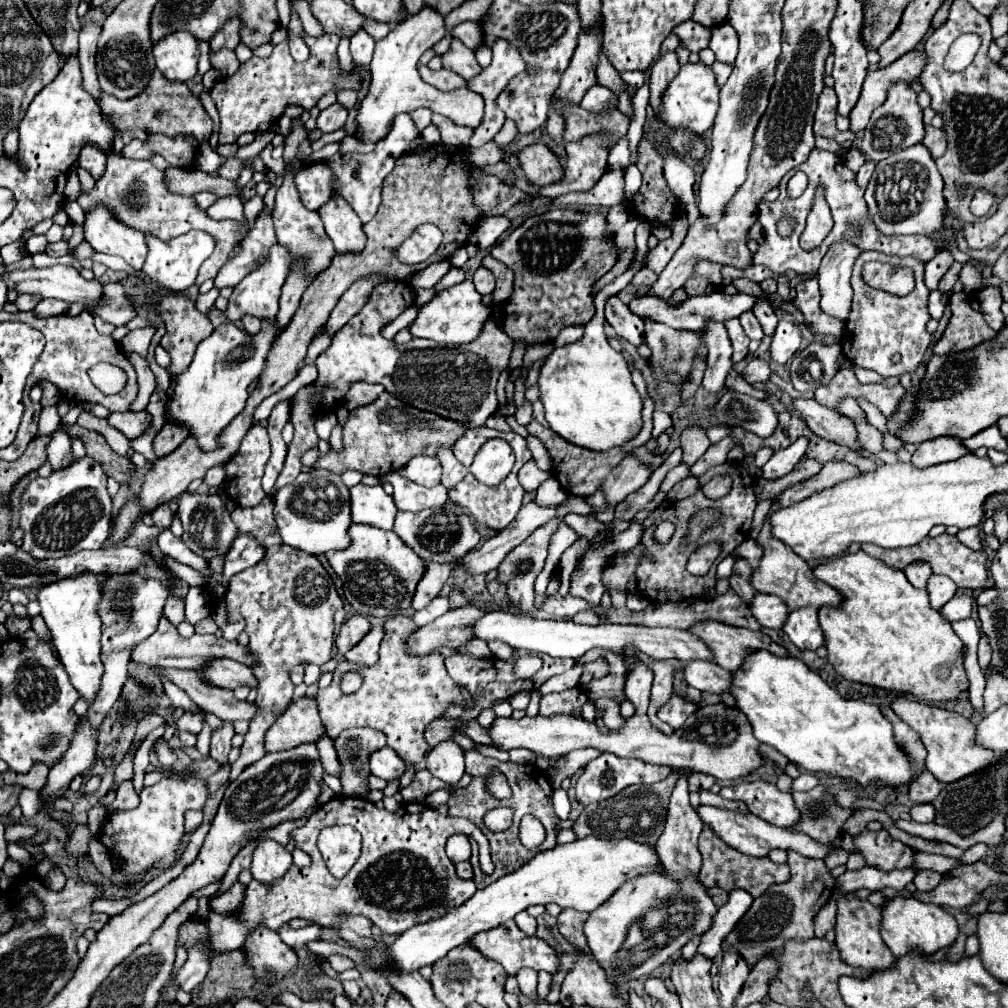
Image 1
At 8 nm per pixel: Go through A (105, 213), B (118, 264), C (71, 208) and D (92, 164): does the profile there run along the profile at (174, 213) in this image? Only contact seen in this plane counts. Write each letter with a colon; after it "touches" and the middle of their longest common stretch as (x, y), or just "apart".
A: touches (117, 215)
B: apart
C: touches (80, 205)
D: touches (104, 166)

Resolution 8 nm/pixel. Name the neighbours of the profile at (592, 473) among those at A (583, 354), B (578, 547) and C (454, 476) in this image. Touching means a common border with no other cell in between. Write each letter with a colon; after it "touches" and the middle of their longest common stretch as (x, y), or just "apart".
A: touches (581, 446)
B: apart
C: apart

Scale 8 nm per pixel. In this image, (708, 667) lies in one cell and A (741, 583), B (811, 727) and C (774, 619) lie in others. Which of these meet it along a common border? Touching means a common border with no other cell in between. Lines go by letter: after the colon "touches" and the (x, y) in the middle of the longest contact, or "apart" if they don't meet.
A: apart
B: touches (730, 682)
C: apart

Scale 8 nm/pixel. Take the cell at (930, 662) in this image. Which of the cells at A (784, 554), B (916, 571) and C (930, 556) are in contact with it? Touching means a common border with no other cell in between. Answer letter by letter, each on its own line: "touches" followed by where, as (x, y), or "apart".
A: touches (831, 587)
B: touches (911, 582)
C: touches (895, 567)

